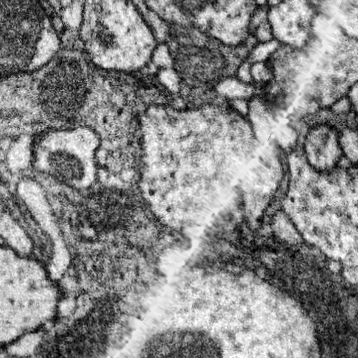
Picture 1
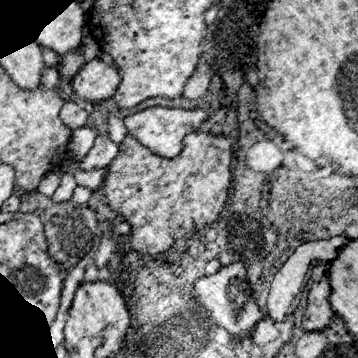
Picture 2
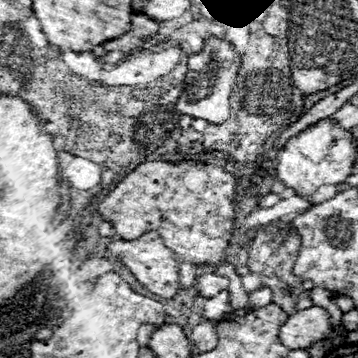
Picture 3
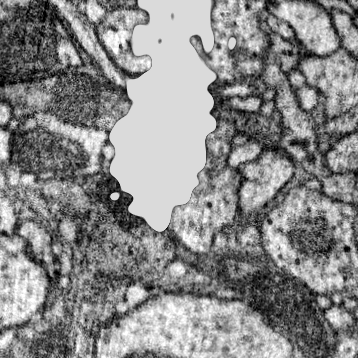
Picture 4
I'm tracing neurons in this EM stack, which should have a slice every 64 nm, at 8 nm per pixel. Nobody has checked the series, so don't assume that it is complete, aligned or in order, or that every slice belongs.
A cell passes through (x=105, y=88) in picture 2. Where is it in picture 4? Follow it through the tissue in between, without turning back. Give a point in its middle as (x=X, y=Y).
(x=350, y=154)

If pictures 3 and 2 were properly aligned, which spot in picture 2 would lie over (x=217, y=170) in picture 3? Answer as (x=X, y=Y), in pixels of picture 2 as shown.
(x=166, y=245)

